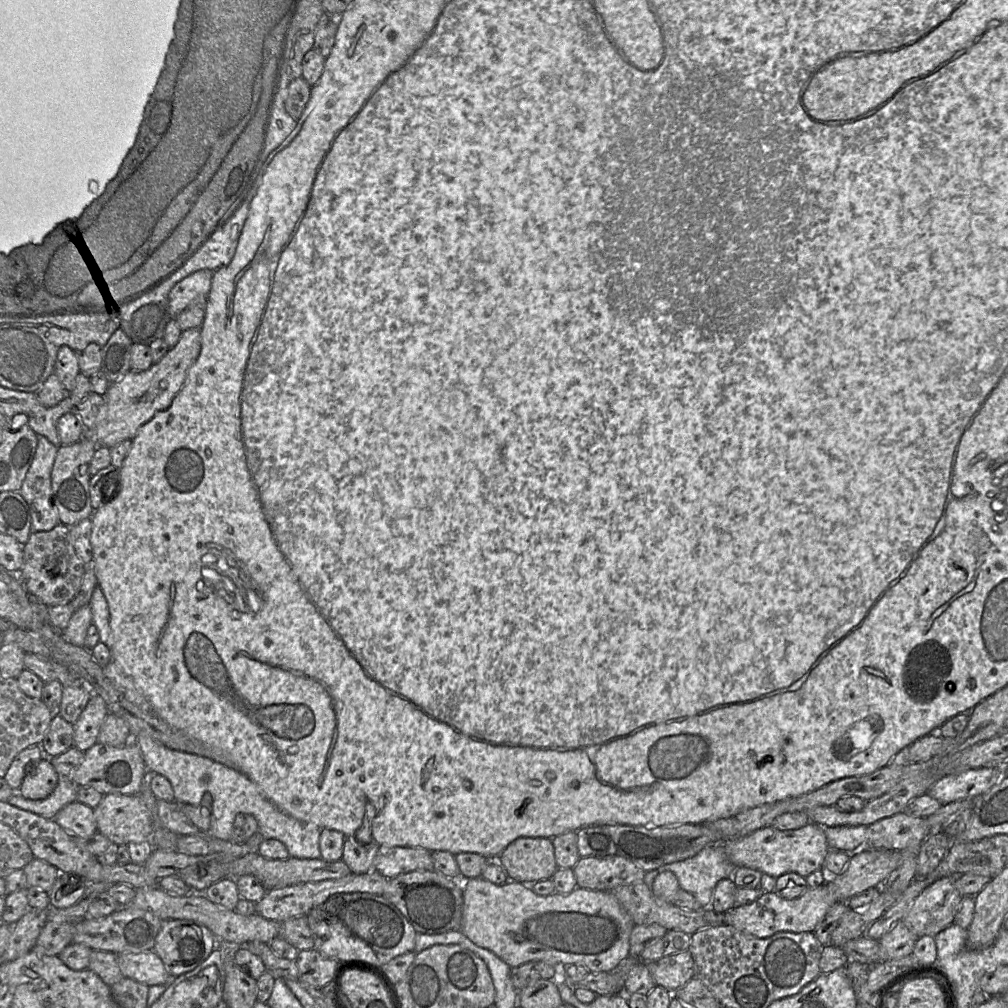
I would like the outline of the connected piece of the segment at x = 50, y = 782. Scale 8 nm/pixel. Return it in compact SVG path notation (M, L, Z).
M49 758L39 760L32 774L26 774L17 793L26 799L41 800L48 797L58 783L58 774Z

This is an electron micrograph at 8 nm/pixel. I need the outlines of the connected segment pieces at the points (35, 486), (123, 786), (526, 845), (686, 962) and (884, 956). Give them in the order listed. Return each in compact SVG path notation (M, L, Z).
M38 437L36 453L19 490L29 505L34 532L50 531L59 523L51 486L57 451L58 447L46 437Z
M97 742L84 752L82 763L70 778L78 787L92 787L103 795L135 795L139 793L145 780L149 779L149 775L142 753L135 743L129 742L123 747L114 747Z
M520 837L511 842L498 856L509 881L523 885L548 880L558 866L554 846L549 838Z
M689 950L646 963L656 985L671 993L695 977L695 963Z
M903 921L896 923L879 940L880 962L899 959L912 954L919 937Z

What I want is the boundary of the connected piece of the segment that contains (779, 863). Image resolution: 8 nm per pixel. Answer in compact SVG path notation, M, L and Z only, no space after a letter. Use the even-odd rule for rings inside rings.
M812 822L794 830L778 830L766 826L721 844L725 845L728 858L736 867L749 867L775 878L790 872L806 878L814 871L823 869L824 861L831 851L824 827Z

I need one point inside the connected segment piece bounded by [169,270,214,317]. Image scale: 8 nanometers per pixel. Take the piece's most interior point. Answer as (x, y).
(197, 285)

